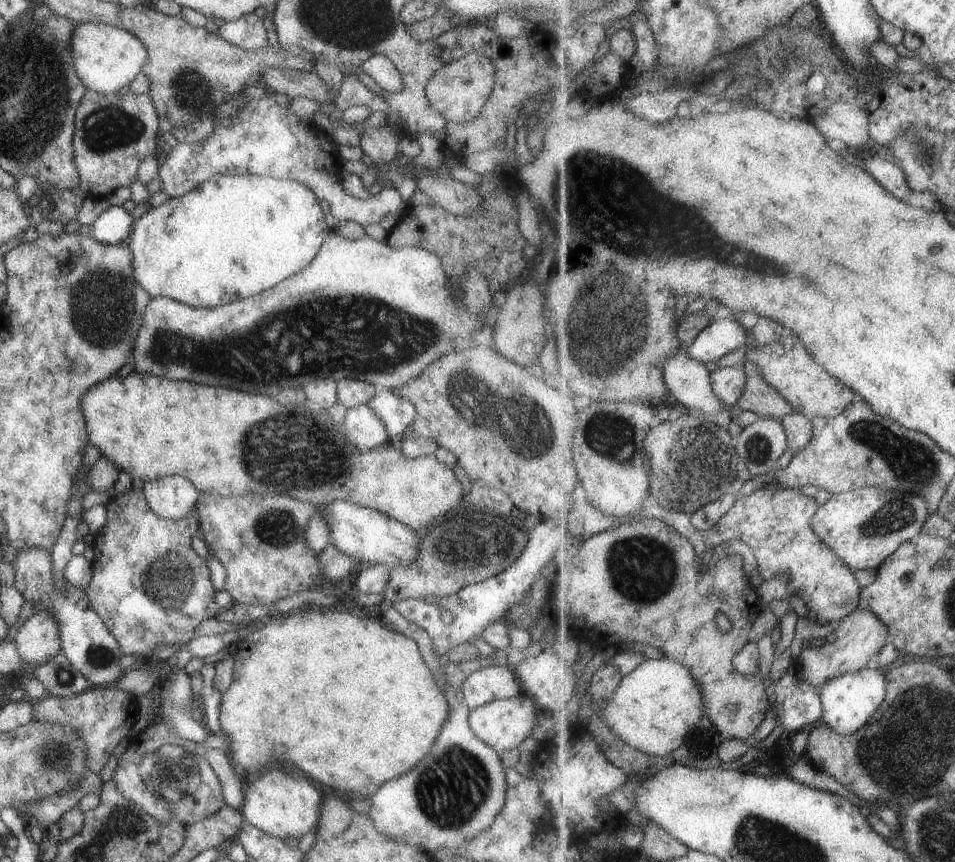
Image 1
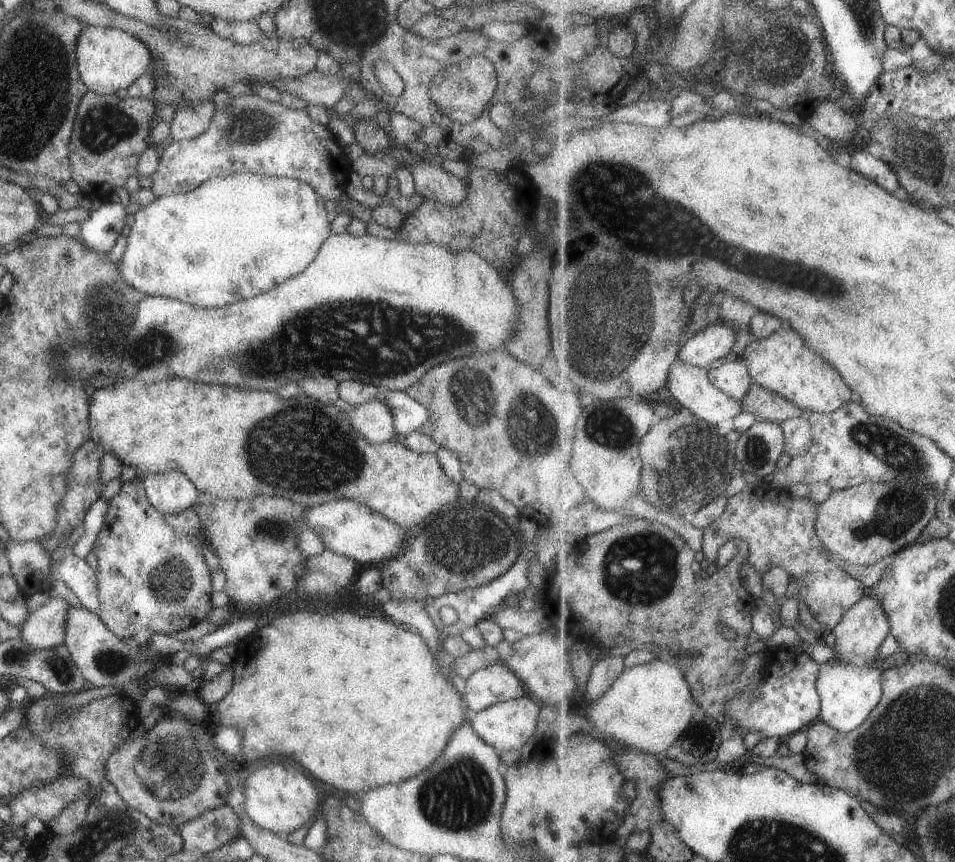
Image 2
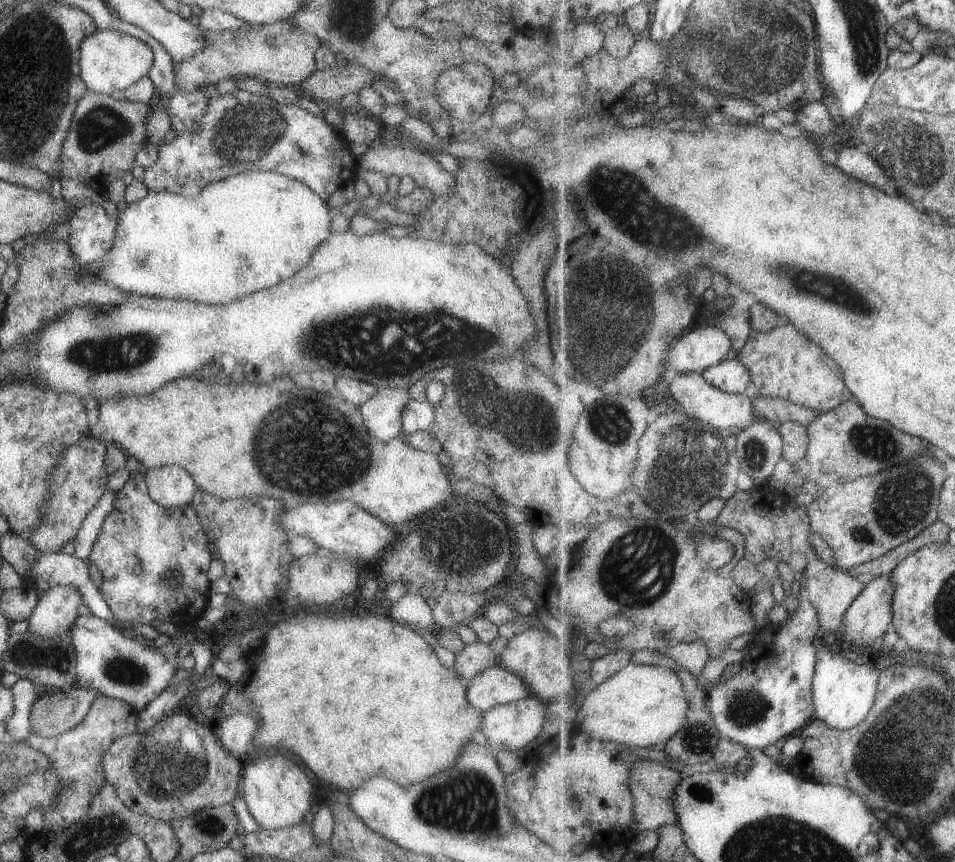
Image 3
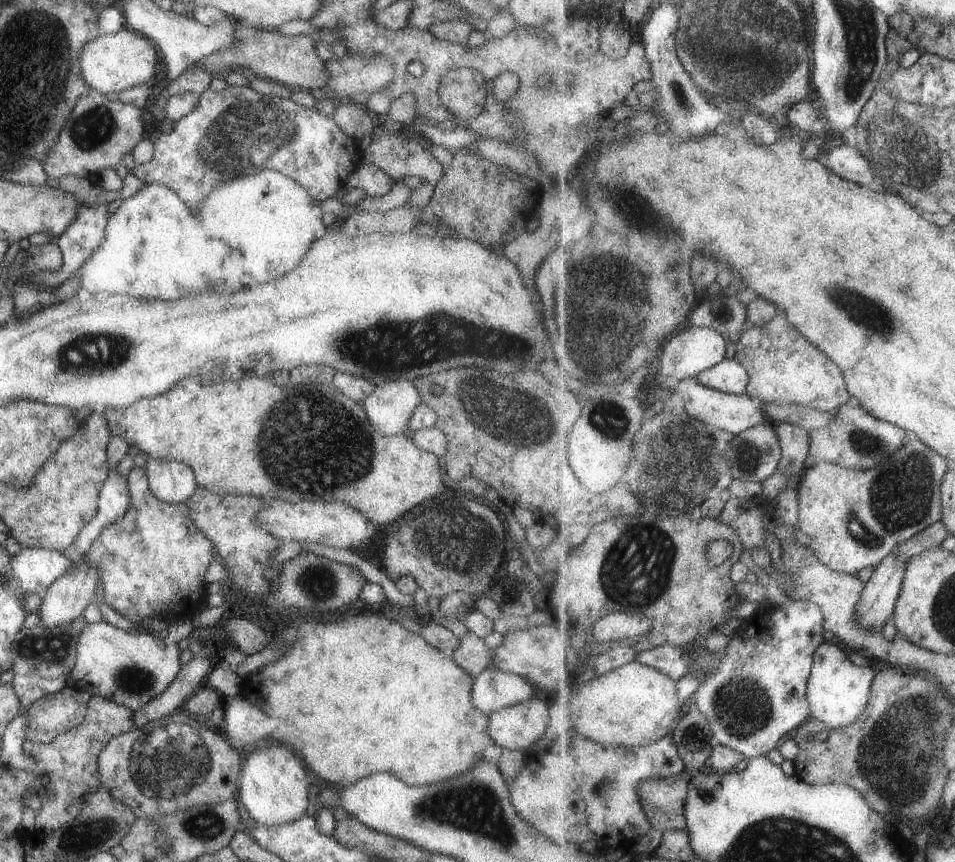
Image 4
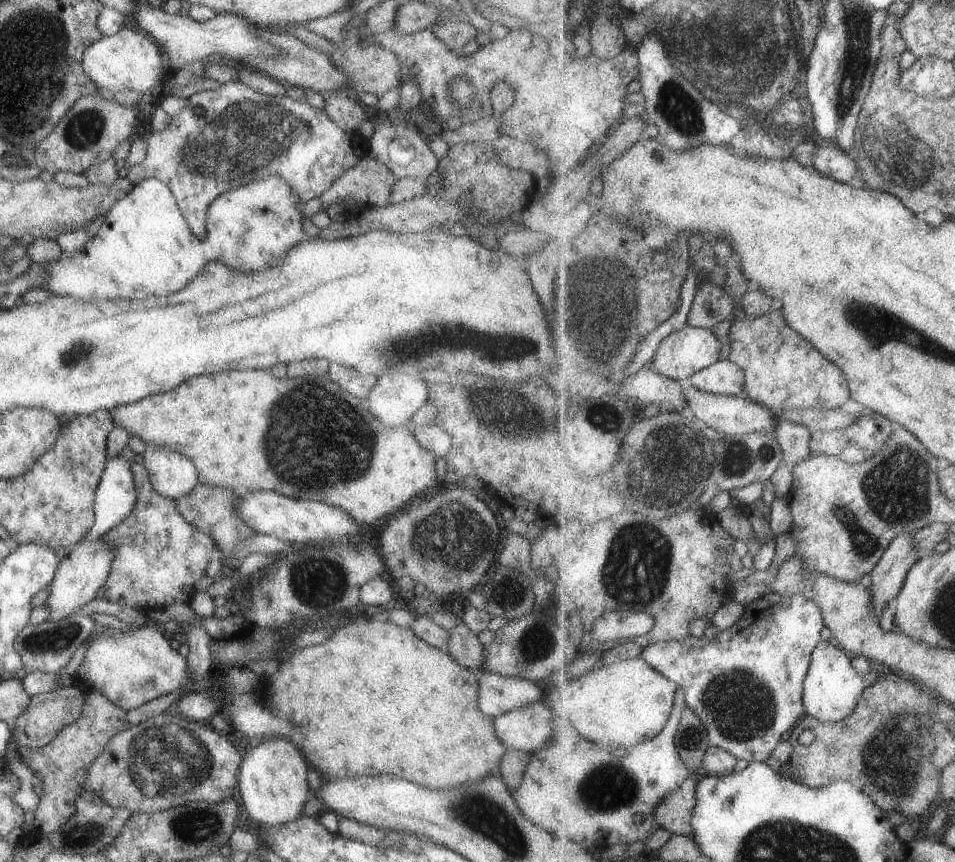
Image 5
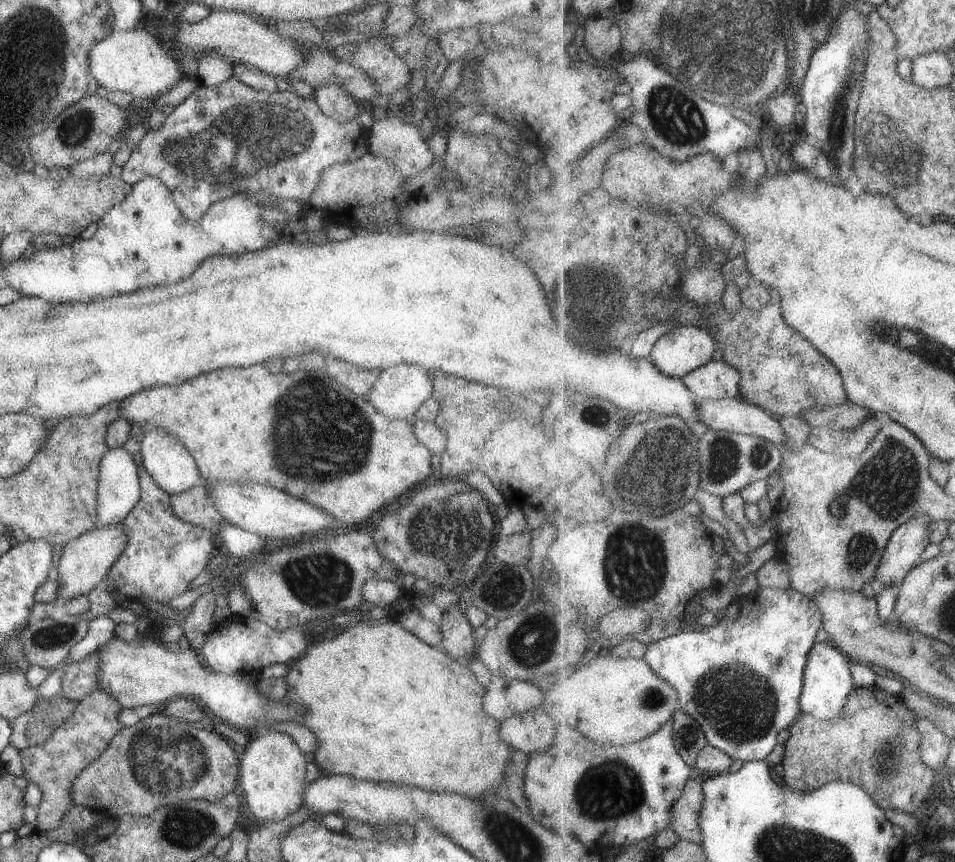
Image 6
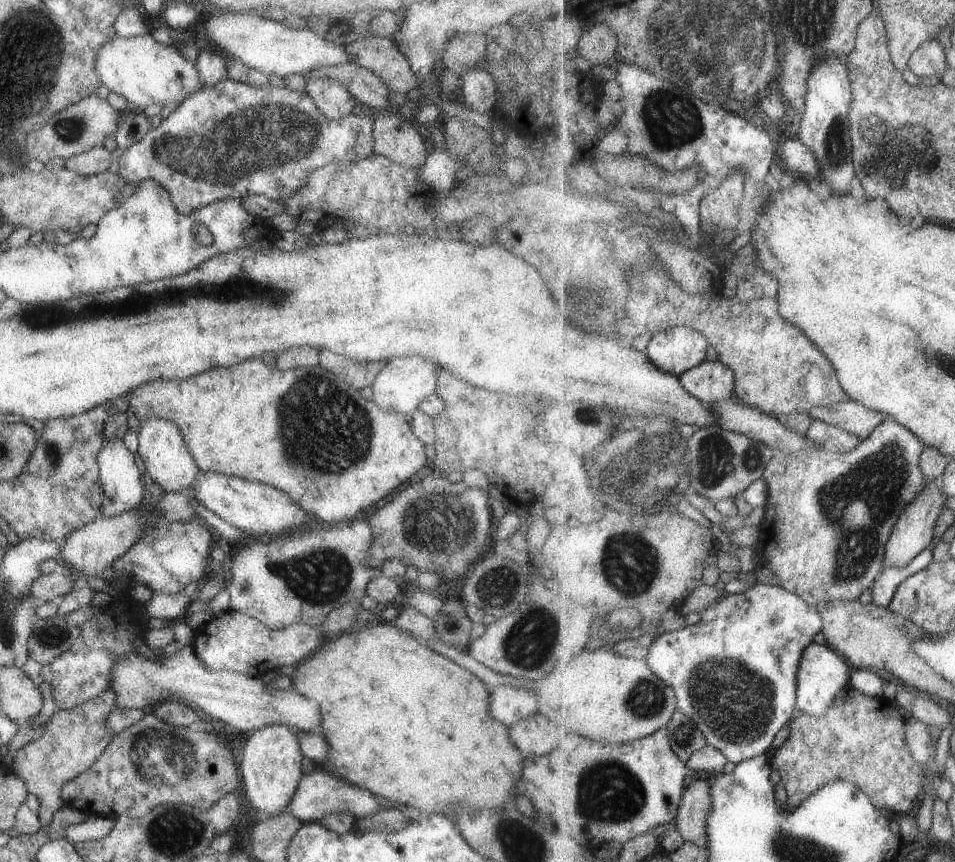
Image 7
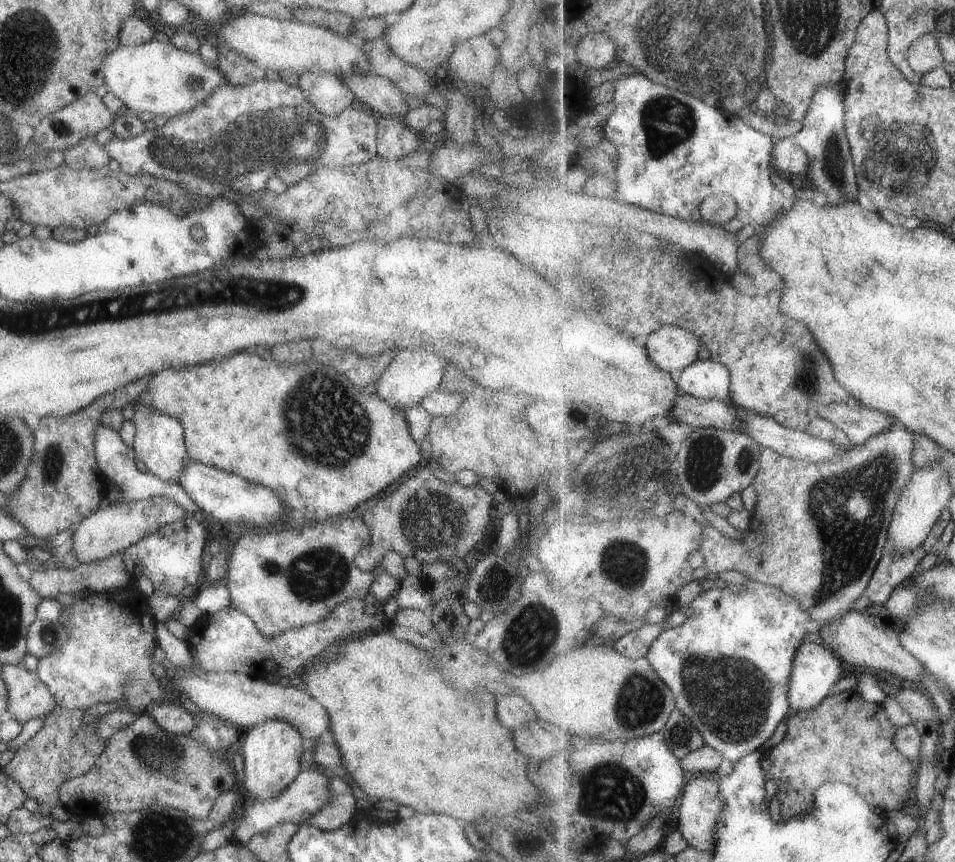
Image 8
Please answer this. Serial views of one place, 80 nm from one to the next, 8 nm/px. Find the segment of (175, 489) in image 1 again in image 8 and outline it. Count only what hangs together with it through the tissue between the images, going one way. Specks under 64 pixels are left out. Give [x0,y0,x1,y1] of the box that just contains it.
[130,401,188,483]

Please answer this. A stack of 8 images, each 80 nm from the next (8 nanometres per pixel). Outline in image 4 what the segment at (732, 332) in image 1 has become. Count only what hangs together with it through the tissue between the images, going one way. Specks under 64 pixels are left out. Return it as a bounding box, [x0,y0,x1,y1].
[659,325,727,382]

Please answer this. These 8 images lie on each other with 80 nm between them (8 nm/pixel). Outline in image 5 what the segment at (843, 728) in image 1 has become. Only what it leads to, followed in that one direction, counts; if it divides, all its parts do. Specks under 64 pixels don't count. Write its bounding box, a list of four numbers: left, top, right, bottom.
[803,640,881,723]

